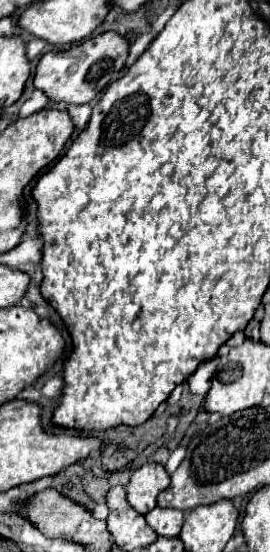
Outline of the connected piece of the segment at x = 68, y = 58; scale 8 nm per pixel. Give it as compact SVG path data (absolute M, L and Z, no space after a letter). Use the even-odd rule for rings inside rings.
M104 32L100 36L84 40L82 44L72 44L72 48L64 46L58 48L58 52L46 52L36 66L34 88L42 90L52 102L88 104L96 98L98 86L102 86L104 90L112 80L112 76L124 68L128 48L130 44L126 42L124 36L116 32Z

